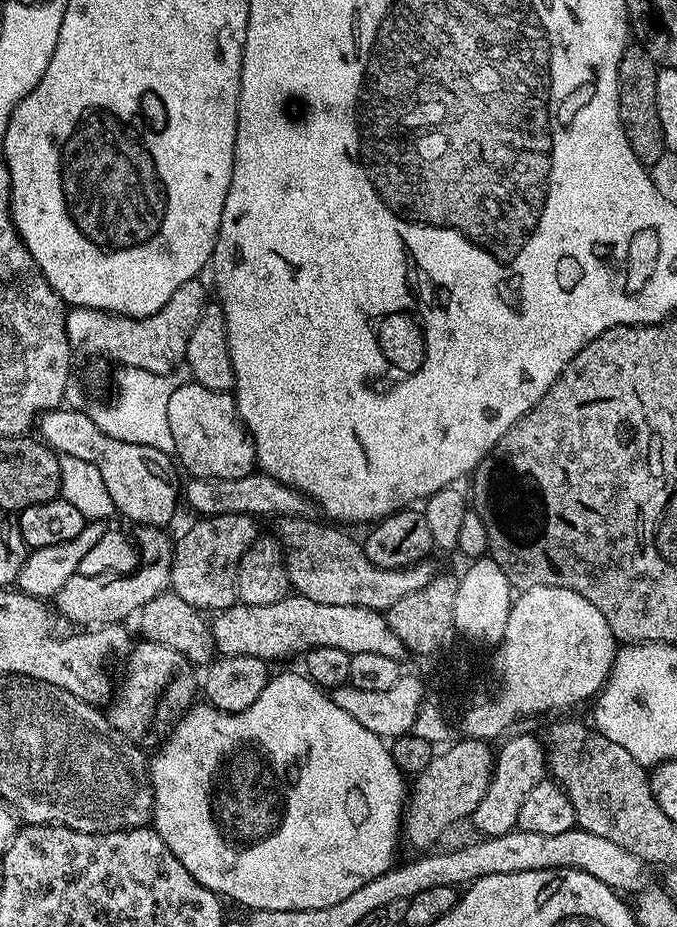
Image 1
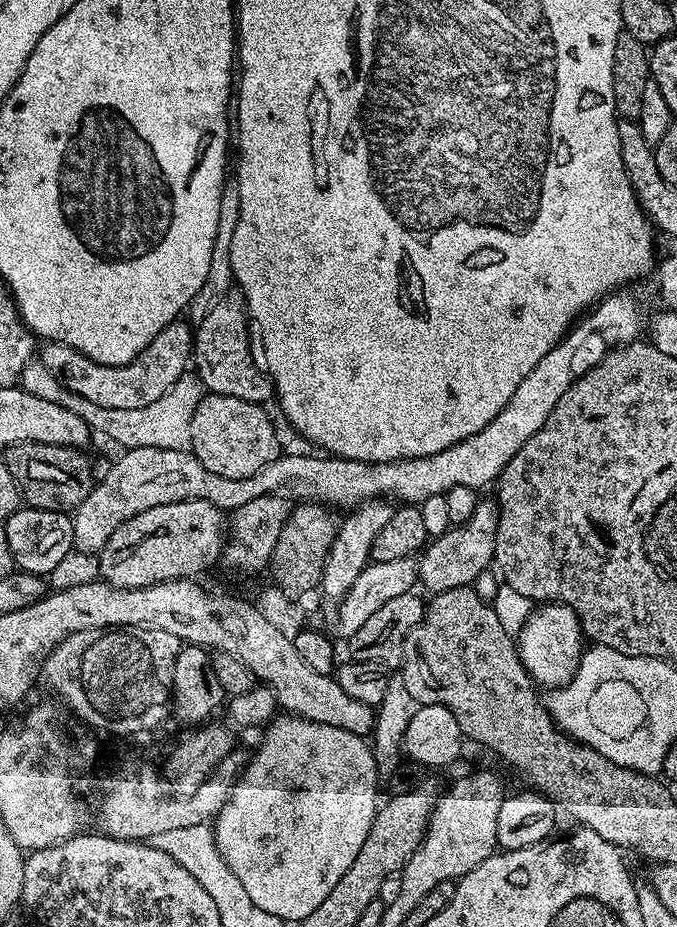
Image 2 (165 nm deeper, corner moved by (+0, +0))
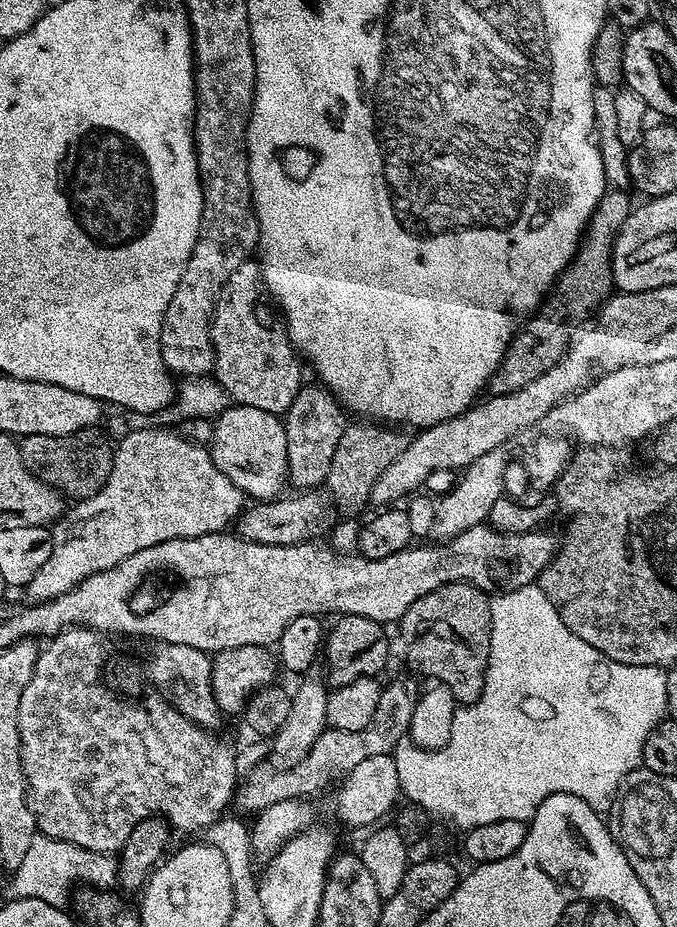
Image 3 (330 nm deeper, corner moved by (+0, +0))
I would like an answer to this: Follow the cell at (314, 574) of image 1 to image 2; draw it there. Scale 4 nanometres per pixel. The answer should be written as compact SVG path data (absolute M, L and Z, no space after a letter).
M481 499L476 505L474 514L465 524L457 524L449 528L423 549L424 561L421 559L418 564L419 583L425 584L432 594L475 585L476 579L483 572L489 571L496 555L499 521L500 513L495 499Z

